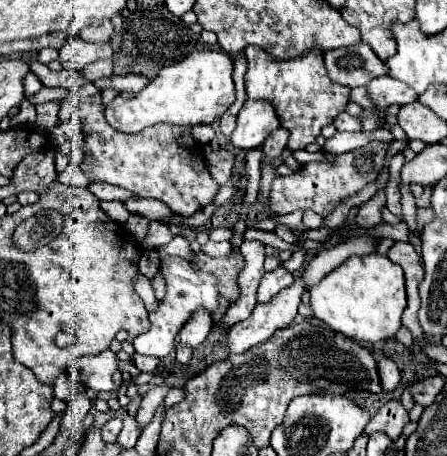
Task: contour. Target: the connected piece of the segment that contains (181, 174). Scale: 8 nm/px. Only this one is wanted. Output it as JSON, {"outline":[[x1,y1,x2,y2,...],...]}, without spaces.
{"outline":[[82,82,78,90,78,118,84,132,84,162,82,170,90,182,106,182,118,188,126,188,142,198,162,200,172,212,180,216,192,216,196,210,214,202,218,184,208,172,204,150,192,136,192,128,178,128,172,124,156,124,136,134,124,134,114,130,104,118,104,104,100,90]]}

